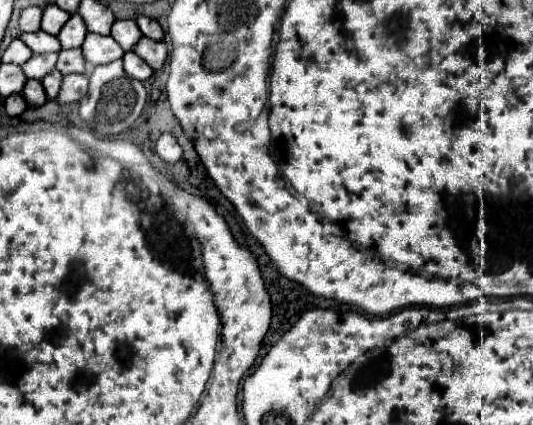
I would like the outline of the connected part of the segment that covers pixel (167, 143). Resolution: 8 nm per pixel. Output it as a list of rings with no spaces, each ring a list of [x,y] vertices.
[[[163,133],[159,139],[157,139],[157,153],[163,161],[167,163],[177,163],[183,155],[183,149],[181,145],[177,143],[177,139],[171,135],[171,133]]]

